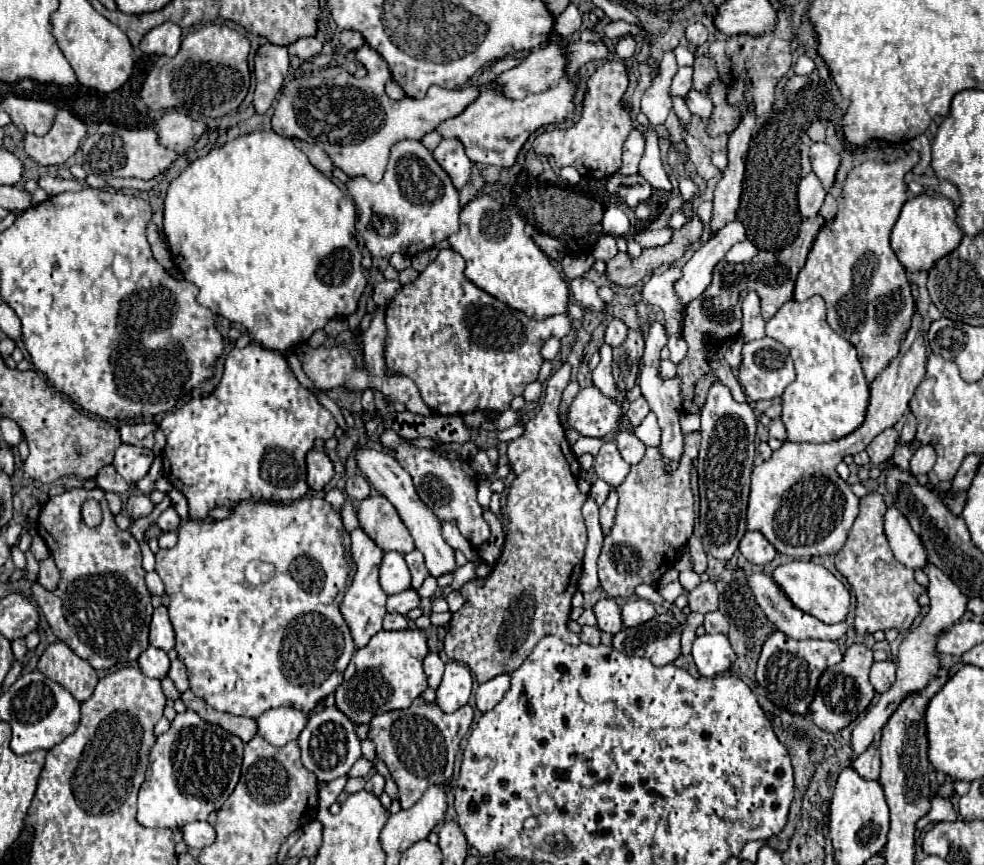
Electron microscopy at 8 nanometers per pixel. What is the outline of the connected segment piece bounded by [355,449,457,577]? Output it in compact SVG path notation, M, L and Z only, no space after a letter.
M359 449L357 451L357 465L363 471L363 475L369 479L369 483L381 493L385 495L395 509L399 511L399 517L403 519L405 527L409 529L413 541L415 541L415 549L419 549L425 555L425 565L429 569L429 573L433 577L439 577L447 571L455 571L455 555L453 549L445 543L445 539L441 537L441 523L435 519L435 515L431 515L431 509L419 499L411 475L399 465L399 461L385 451L375 451L375 449Z

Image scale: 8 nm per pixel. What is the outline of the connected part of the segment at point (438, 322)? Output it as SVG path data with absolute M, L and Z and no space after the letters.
M441 249L435 261L419 273L419 277L401 287L387 305L387 367L413 379L423 401L439 415L465 415L473 411L507 411L513 397L521 395L525 385L537 379L541 369L541 347L551 335L567 335L571 331L569 315L553 315L543 321L531 319L521 311L497 301L465 277L465 261L453 249Z

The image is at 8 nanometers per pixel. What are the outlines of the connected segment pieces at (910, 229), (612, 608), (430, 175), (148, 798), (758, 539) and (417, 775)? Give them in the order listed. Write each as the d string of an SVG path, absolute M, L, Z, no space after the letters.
M919 195L909 199L891 231L891 249L907 271L929 271L943 255L949 255L961 243L961 229L955 223L955 205L941 195Z
M607 597L607 599L599 599L593 607L595 615L597 615L597 625L601 631L605 633L611 633L615 635L615 631L621 631L623 629L623 623L621 623L621 609L617 605L615 599Z
M399 141L391 149L387 171L379 183L351 177L345 187L357 205L357 231L373 257L391 257L393 253L413 257L459 231L457 189L421 141Z
M185 711L171 721L167 733L157 737L149 761L147 779L137 799L137 823L179 829L191 821L205 821L233 793L243 761L243 741L223 727L203 721L195 711Z
M747 531L741 539L739 551L753 565L767 565L777 555L775 547L759 531Z
M417 697L407 709L387 711L377 715L369 723L369 739L377 747L379 759L391 769L391 775L399 787L399 801L403 809L415 805L427 787L447 785L453 777L453 763L459 751L461 739L467 735L473 721L471 705L463 705L455 713L447 715L437 703L425 703Z

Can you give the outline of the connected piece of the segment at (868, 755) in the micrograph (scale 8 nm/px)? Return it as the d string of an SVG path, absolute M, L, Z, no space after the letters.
M869 747L863 755L859 755L853 761L853 769L867 781L879 779L879 767L881 767L881 759L879 759L877 747Z

